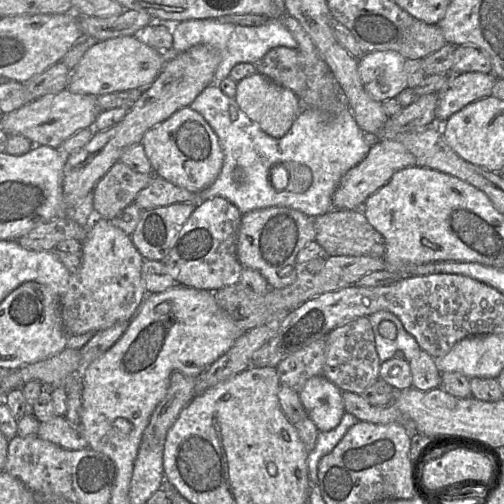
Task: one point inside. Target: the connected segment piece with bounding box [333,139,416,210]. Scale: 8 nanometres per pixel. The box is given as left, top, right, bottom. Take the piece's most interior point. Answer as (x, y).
(386, 157)

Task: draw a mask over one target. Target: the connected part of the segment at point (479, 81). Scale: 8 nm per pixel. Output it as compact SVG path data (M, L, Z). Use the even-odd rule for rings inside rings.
M450 73L446 84L437 92L436 119L438 124L443 124L465 106L491 96L496 80L497 77L493 73Z

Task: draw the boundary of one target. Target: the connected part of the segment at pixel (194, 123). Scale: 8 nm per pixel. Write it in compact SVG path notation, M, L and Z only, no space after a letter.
M189 106L149 129L141 144L153 167L153 173L176 186L199 193L211 186L219 176L224 154L219 138L204 117Z

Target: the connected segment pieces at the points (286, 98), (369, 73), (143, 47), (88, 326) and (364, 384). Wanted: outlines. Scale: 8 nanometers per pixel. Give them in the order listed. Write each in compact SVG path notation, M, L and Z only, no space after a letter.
M258 71L236 83L235 100L240 109L268 135L281 138L290 130L303 106L300 98L290 89L275 83Z
M393 50L366 52L358 59L362 84L373 99L383 102L408 87L405 60Z
M134 36L97 41L72 70L67 90L97 97L114 92L145 89L157 78L166 60L165 52L138 41Z
M97 217L82 242L81 268L70 275L68 289L60 296L61 317L67 334L96 333L120 322L130 322L146 297L143 260L131 236L117 227L115 221Z
M359 317L346 322L327 335L323 376L342 392L363 393L380 378L380 364L369 317Z

